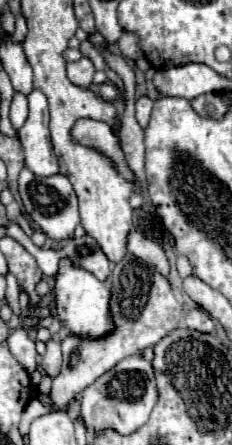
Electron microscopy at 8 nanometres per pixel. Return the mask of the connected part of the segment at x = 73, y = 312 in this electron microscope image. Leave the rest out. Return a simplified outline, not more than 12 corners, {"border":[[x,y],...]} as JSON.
{"border":[[64,257],[56,273],[56,311],[78,337],[114,329],[110,291]]}

